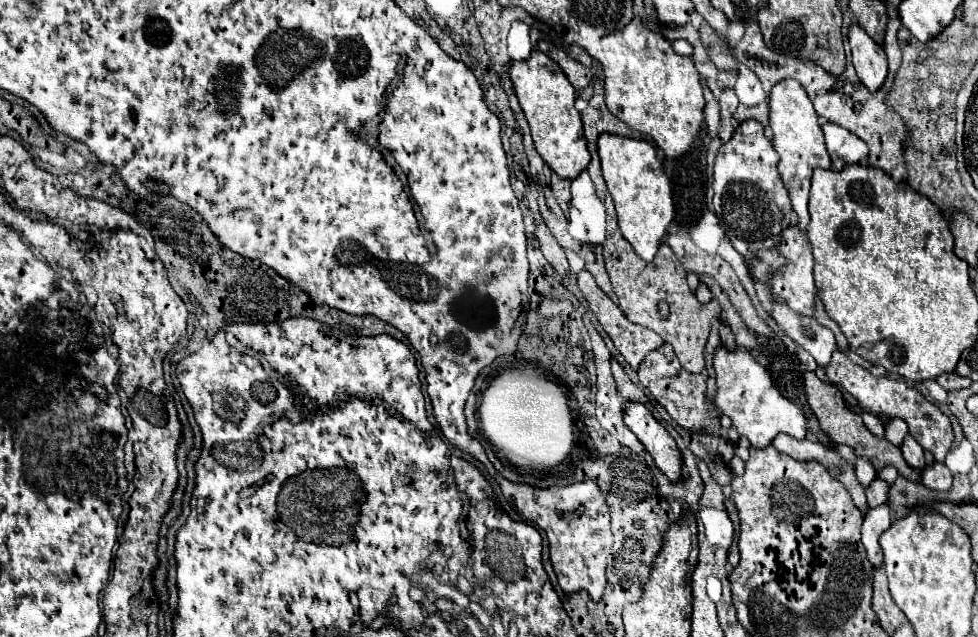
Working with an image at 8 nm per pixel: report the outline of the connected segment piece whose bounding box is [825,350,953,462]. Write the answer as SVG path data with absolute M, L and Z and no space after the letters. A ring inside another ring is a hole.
M839 350L833 353L831 362L825 367L825 374L831 384L845 388L851 396L855 396L867 412L871 412L879 418L895 418L895 416L903 418L911 430L911 436L923 446L923 450L929 450L937 462L945 462L945 456L947 456L951 442L953 442L951 422L937 406L927 402L921 396L921 392L917 392L915 388L909 388L901 378L895 382L887 376L875 378L869 370L854 364Z

